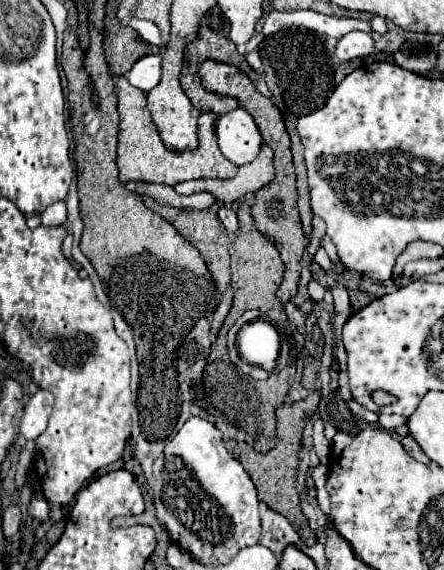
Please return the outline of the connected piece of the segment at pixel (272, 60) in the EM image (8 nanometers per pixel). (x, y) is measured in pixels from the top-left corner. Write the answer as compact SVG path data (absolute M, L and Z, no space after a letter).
M288 33L288 35L270 35L262 39L260 43L260 57L262 57L262 69L264 69L264 79L268 89L272 91L272 101L280 109L286 121L288 135L292 139L292 155L294 155L294 165L296 165L296 177L298 177L298 209L300 209L300 219L302 227L306 231L306 237L310 235L310 221L312 221L312 211L310 211L310 191L306 183L306 167L304 167L304 147L300 143L300 135L296 131L296 121L302 115L308 115L316 109L320 109L330 93L334 91L334 69L332 61L324 51L322 41L314 33Z

